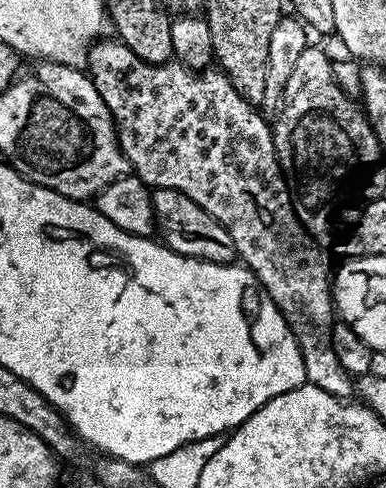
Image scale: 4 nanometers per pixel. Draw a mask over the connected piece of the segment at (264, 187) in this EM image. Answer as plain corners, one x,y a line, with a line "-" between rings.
111,38
112,40
106,39
91,44
87,52
86,70
91,76
101,101
105,101
109,113
115,118
115,132
119,138
119,148
123,150
123,155
127,158
130,170
142,183
147,184
152,189
164,187
165,189
177,189
181,193
185,193
185,197
189,197
189,201
201,205
201,209
205,209
205,213
209,213
218,223
225,225
225,233
229,233
229,237
233,237
236,256
254,273
260,287
263,288
264,295
269,296
273,305
277,305
277,309
285,317
287,327
293,333
293,337
301,349
301,361
303,362
303,374
306,382
325,389
325,393
329,393
333,397
344,401
350,400
353,395
353,377
341,365
341,361
337,361
337,353
333,353
333,329
337,322
337,312
333,306
333,283
329,278
329,267
327,271
326,265
323,264
323,255
319,252
322,251
320,244
316,243
311,238
311,234
303,228
295,212
295,207
291,204
291,191
287,188
287,178
279,167
279,158
275,152
272,124
264,118
263,112
260,111
258,106
245,101
237,93
237,89
233,89
229,77
224,75
222,70
192,71
190,67
185,67
178,61
146,63
141,61
141,57
137,57
137,53
133,53
133,49
129,49
124,43
120,43
114,38

